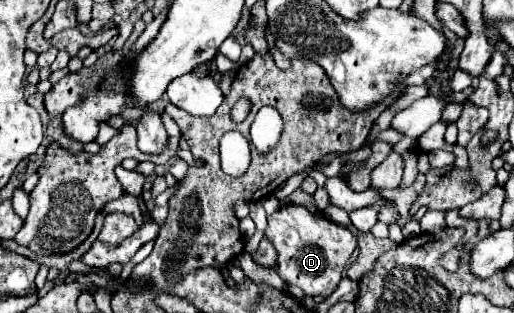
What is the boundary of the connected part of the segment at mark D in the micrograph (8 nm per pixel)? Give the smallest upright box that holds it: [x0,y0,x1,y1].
[264,204,358,296]

